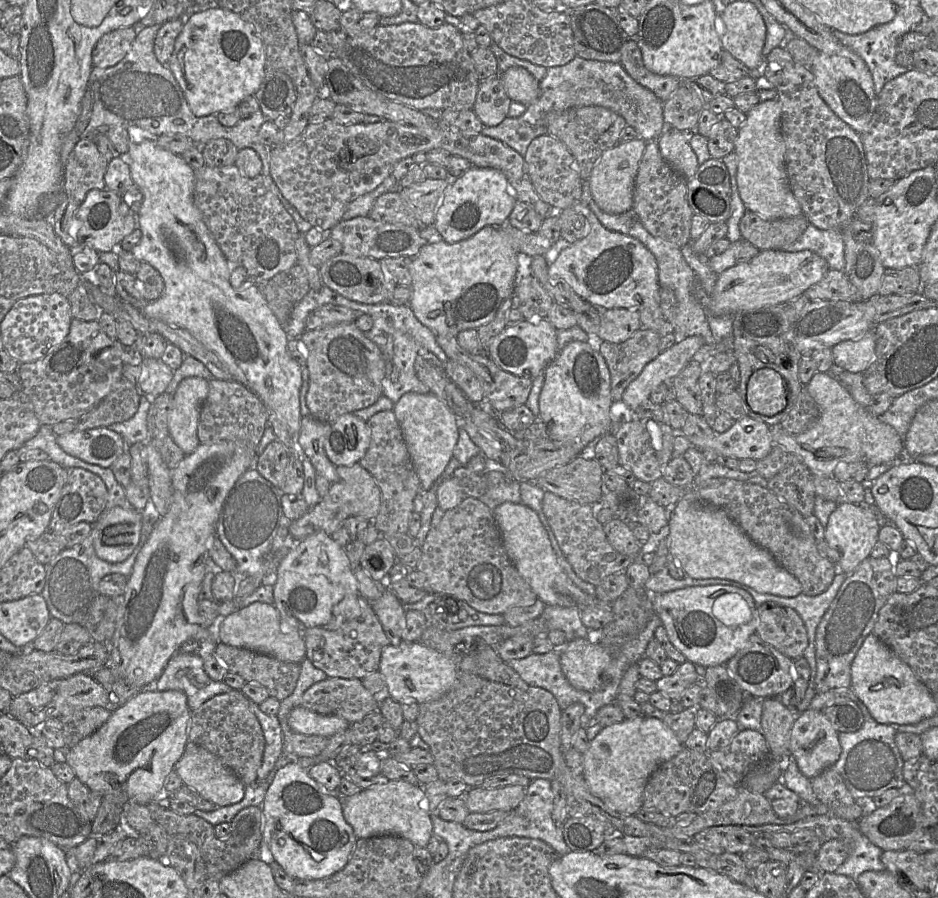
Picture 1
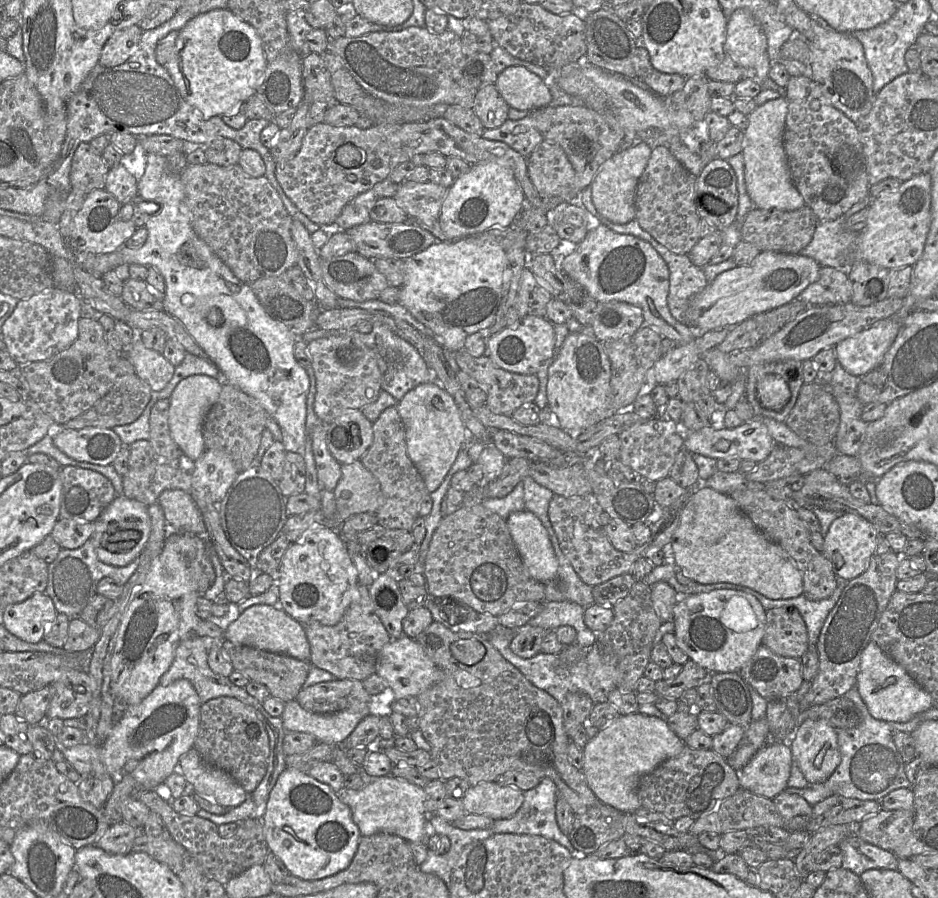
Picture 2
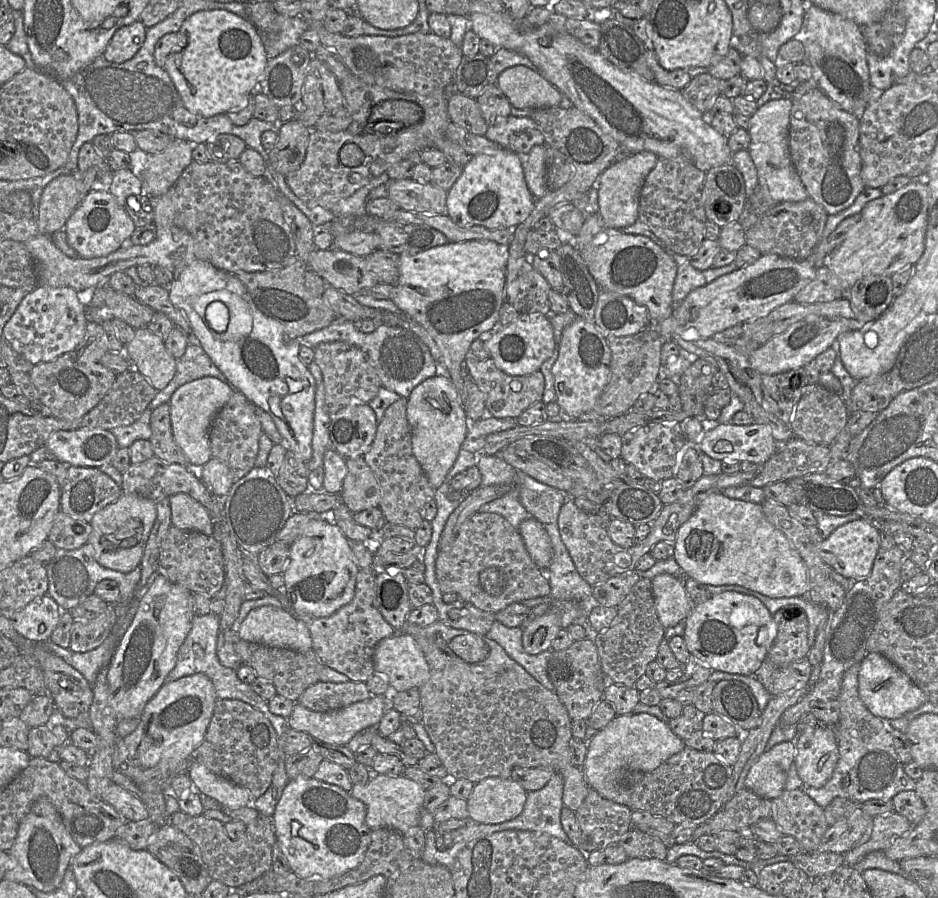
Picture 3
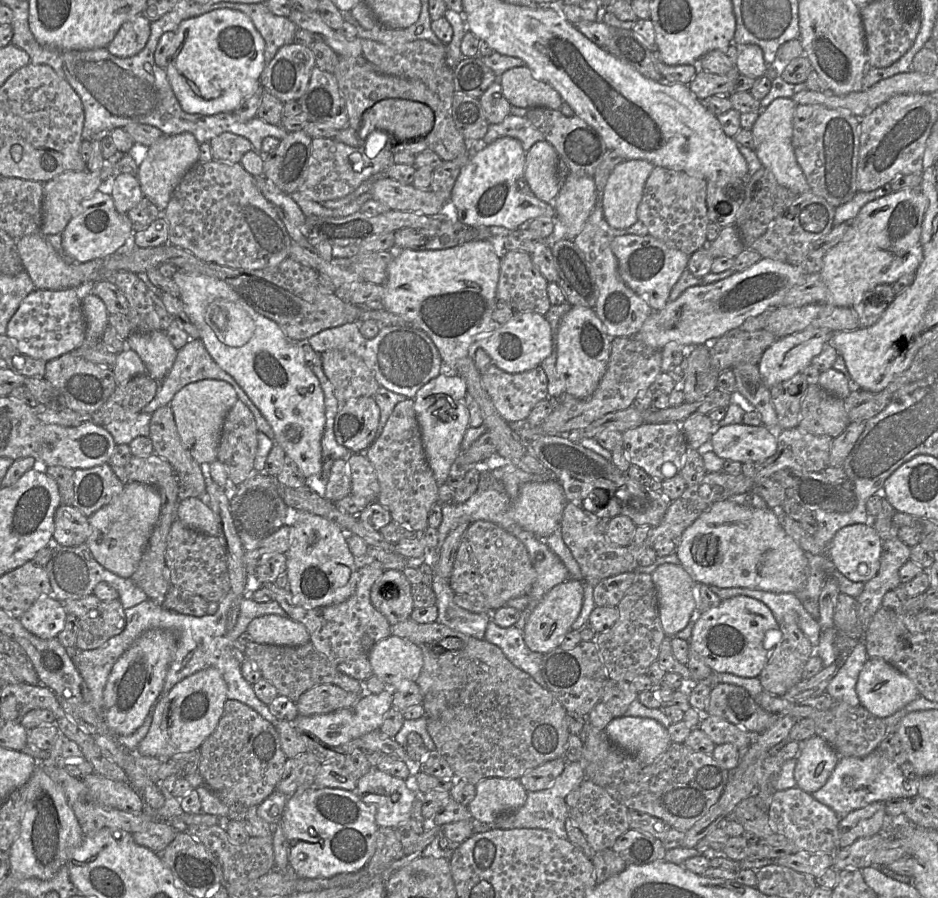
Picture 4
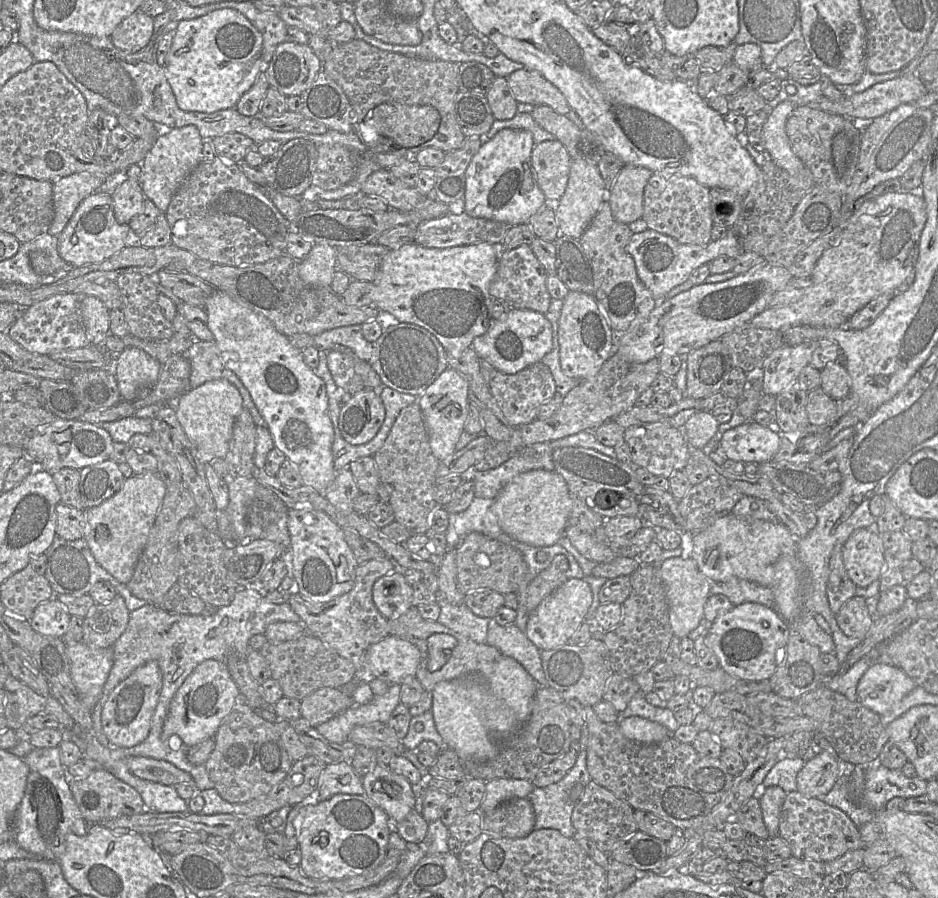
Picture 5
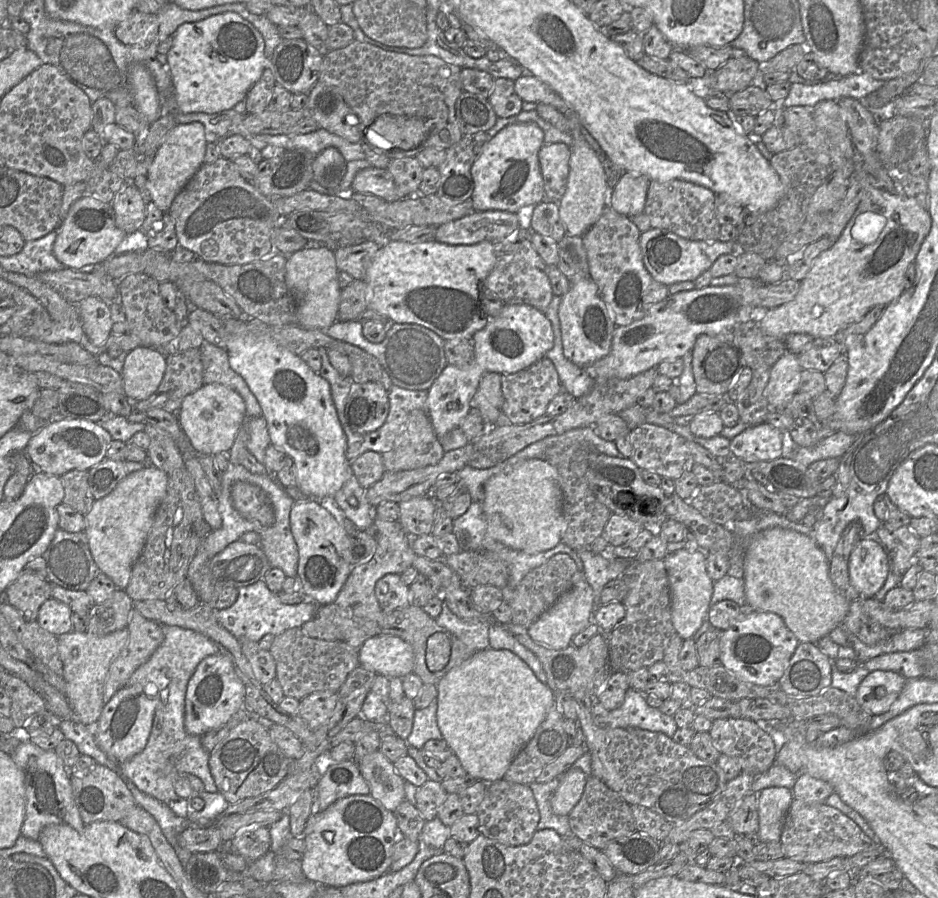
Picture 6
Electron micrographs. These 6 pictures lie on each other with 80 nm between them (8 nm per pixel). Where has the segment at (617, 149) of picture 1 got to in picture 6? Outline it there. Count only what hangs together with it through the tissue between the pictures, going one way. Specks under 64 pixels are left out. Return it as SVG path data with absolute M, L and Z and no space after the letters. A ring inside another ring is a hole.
M624 172L612 190L612 208L628 217L644 213L650 181L645 175Z

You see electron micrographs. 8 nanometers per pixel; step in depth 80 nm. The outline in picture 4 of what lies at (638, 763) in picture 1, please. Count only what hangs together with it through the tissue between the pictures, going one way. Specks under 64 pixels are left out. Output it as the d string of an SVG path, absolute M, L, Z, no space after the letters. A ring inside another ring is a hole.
M633 716L617 717L610 721L604 732L615 746L631 753L645 765L652 764L672 743L668 729L651 718Z

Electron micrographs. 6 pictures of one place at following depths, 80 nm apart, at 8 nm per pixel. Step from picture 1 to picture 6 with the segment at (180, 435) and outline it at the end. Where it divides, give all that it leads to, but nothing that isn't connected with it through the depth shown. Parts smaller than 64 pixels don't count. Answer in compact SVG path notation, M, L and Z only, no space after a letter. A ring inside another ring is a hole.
M209 383L184 398L177 419L198 455L216 455L231 449L248 417L245 402L236 391L222 384Z

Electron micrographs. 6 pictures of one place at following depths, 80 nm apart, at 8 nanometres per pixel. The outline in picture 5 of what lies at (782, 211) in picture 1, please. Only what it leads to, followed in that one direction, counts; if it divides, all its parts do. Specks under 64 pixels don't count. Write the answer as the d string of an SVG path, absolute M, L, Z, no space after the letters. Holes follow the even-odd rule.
M783 101L772 108L761 128L761 138L770 158L791 175L798 175L805 165L793 151L786 132L786 121L794 108L790 101Z

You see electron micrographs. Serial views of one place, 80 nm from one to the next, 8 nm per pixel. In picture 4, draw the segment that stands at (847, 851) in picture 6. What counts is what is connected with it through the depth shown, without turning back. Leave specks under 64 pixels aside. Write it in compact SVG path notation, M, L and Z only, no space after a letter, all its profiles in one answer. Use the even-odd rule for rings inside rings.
M800 788L774 791L768 808L770 825L775 834L791 840L797 852L834 854L839 848L838 825L840 818L834 810L818 802Z

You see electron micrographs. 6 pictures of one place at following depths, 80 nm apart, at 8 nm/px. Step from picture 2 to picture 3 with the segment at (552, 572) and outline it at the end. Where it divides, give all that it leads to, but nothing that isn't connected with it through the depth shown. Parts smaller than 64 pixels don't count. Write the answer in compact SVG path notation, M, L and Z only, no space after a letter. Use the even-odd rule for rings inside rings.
M529 517L521 522L518 531L533 562L546 571L551 563L552 547L543 524L534 517Z

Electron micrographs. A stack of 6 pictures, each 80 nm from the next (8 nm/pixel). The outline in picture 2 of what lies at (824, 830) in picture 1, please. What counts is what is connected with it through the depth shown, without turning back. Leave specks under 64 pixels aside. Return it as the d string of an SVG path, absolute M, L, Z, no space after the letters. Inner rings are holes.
M851 834L839 844L843 862L842 868L860 876L870 869L897 870L898 858L893 852L884 850Z

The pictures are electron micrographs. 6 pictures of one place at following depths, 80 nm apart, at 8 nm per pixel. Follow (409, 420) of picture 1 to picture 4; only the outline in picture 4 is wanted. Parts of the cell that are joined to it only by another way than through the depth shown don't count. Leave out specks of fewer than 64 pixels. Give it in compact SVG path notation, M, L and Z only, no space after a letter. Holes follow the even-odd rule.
M442 373L422 386L413 398L425 456L438 485L446 483L469 427L466 394L467 384L461 376L456 373Z

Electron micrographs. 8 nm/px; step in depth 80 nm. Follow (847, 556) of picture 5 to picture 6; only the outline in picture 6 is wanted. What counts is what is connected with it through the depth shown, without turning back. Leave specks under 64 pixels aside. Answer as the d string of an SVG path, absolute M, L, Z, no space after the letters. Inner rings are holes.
M864 537L849 558L849 577L861 598L874 598L890 573L890 559L877 540Z

